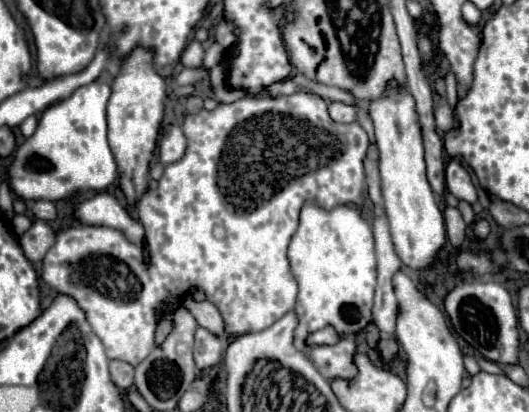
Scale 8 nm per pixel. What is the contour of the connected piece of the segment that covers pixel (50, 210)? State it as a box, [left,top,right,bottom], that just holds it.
[31,201,57,221]

